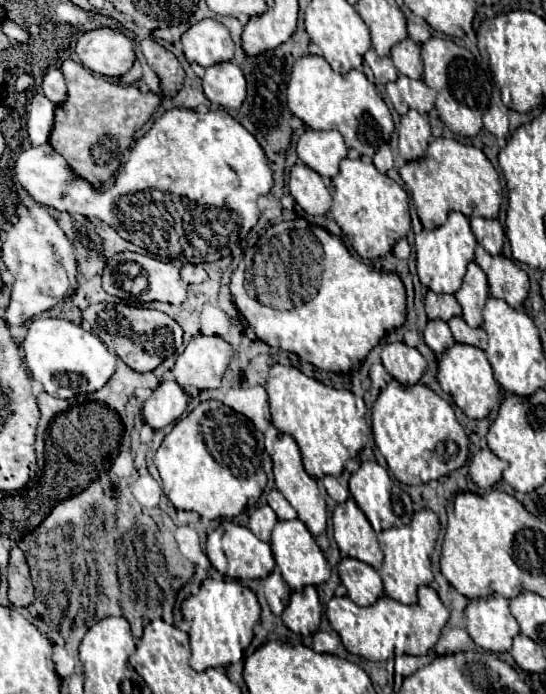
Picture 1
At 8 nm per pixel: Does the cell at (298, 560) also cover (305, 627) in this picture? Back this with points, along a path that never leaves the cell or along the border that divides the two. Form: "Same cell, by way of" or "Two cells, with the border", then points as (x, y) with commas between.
Two cells, with the border (292, 591), (304, 590), (307, 586), (316, 587)

